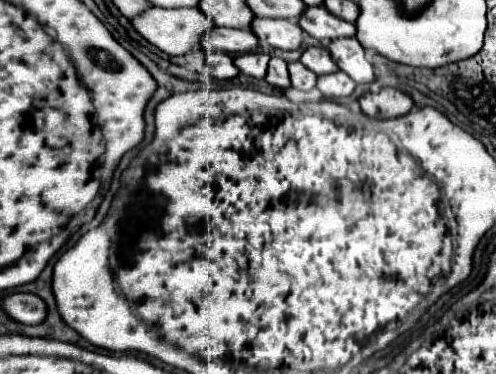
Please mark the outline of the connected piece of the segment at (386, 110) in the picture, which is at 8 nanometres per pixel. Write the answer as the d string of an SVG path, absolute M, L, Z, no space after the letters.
M382 87L378 93L364 93L360 97L360 107L366 115L374 119L390 119L406 115L412 109L410 95L394 87Z

